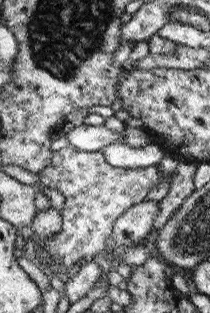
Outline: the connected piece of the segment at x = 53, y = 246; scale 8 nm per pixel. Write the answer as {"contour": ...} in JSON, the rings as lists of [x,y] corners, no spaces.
{"contour":[[[70,145],[53,152],[50,164],[39,174],[42,186],[61,191],[65,202],[61,214],[62,229],[54,237],[42,237],[37,247],[43,249],[44,243],[44,250],[50,253],[51,259],[60,268],[68,270],[81,266],[102,250],[110,249],[116,219],[144,200],[154,185],[162,183],[160,166],[136,169],[112,167],[101,150],[86,152]]]}

